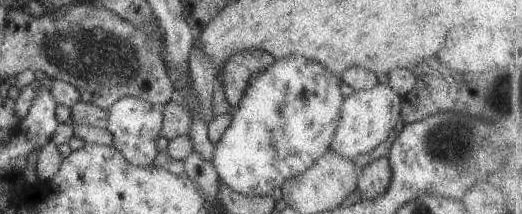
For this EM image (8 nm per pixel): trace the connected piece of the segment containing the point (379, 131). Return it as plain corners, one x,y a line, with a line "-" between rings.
377,83
369,90
354,90
351,95
343,99
339,124
337,124
337,130
335,130
333,138
331,138
329,151
355,161
358,155
373,150
395,128
397,118
401,114
401,105
402,97
389,85

